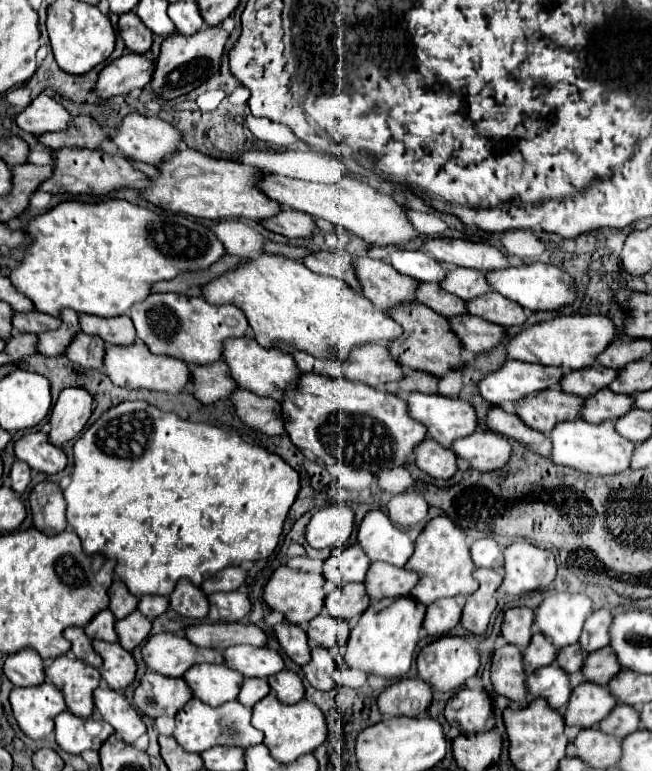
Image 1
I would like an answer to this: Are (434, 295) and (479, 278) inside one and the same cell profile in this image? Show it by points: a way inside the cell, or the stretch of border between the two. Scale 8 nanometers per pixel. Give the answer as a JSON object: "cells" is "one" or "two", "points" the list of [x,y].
{"cells":"two","points":[[438,283],[441,286],[441,289],[444,289],[447,293],[452,293],[453,295],[460,297],[464,301]]}

